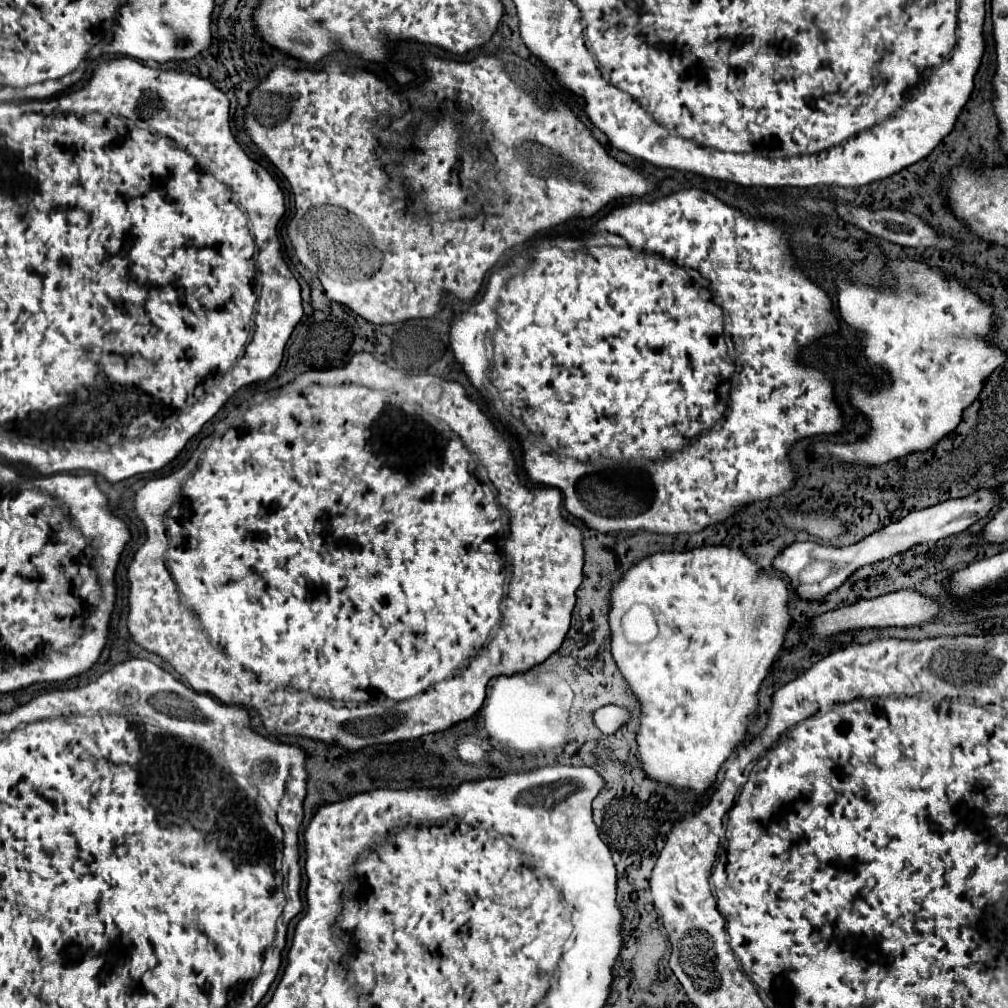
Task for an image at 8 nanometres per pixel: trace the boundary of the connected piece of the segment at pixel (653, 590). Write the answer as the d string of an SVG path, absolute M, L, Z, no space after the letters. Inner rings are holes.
M700 546L694 550L684 550L684 552L656 552L650 554L638 562L634 562L634 566L630 566L630 570L626 570L626 574L622 574L622 578L618 580L618 586L614 586L612 594L610 594L610 614L608 614L608 622L610 622L610 642L612 642L612 658L620 670L620 674L624 676L624 680L628 682L632 694L636 696L636 700L640 702L640 726L636 732L636 742L638 742L638 752L636 752L636 760L642 768L642 772L662 784L662 786L674 786L678 790L690 790L694 794L694 800L700 802L702 796L712 788L716 774L720 770L720 766L724 764L724 760L734 752L734 748L746 738L748 728L752 726L752 720L758 716L758 692L762 682L770 676L770 668L774 666L782 646L784 646L784 638L786 632L790 628L790 610L788 610L788 602L790 602L790 592L788 592L788 584L784 578L778 576L766 576L760 566L756 562L752 562L744 550L740 548L730 548L730 546ZM632 604L648 604L658 620L658 636L648 642L648 644L630 644L620 628L620 618L622 614L632 606Z

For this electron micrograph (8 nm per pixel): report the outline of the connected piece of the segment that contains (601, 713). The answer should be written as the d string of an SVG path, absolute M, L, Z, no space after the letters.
M602 706L594 710L592 720L602 734L614 734L628 720L628 712L620 706Z

